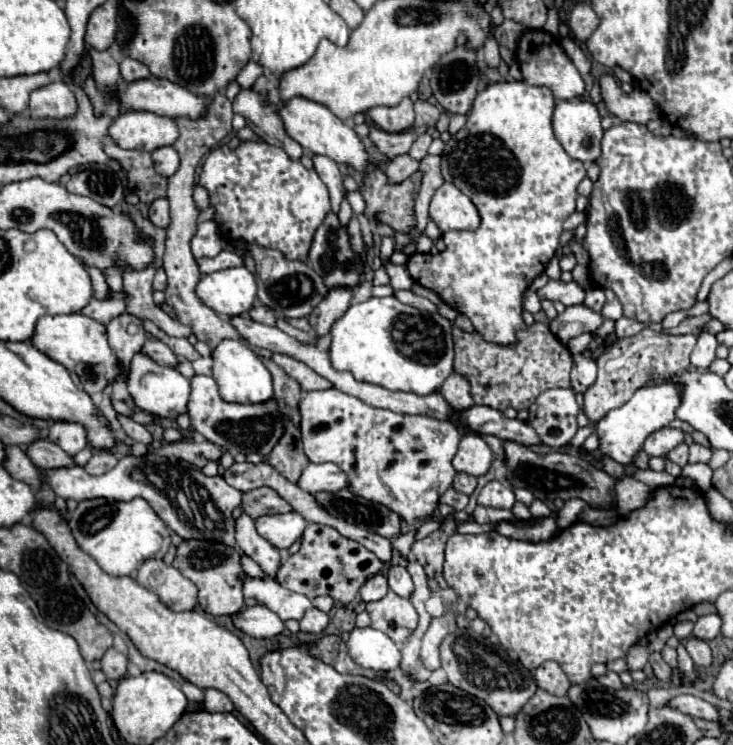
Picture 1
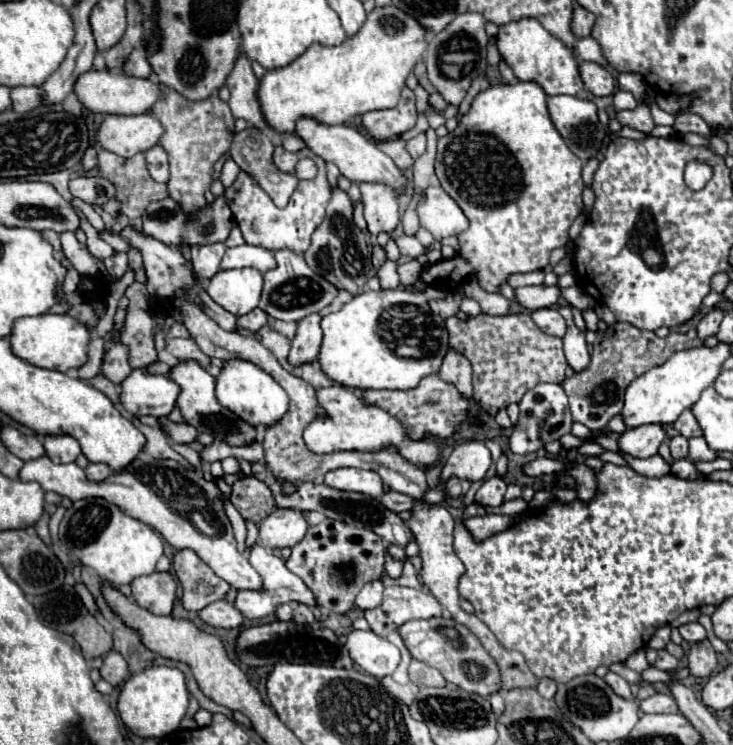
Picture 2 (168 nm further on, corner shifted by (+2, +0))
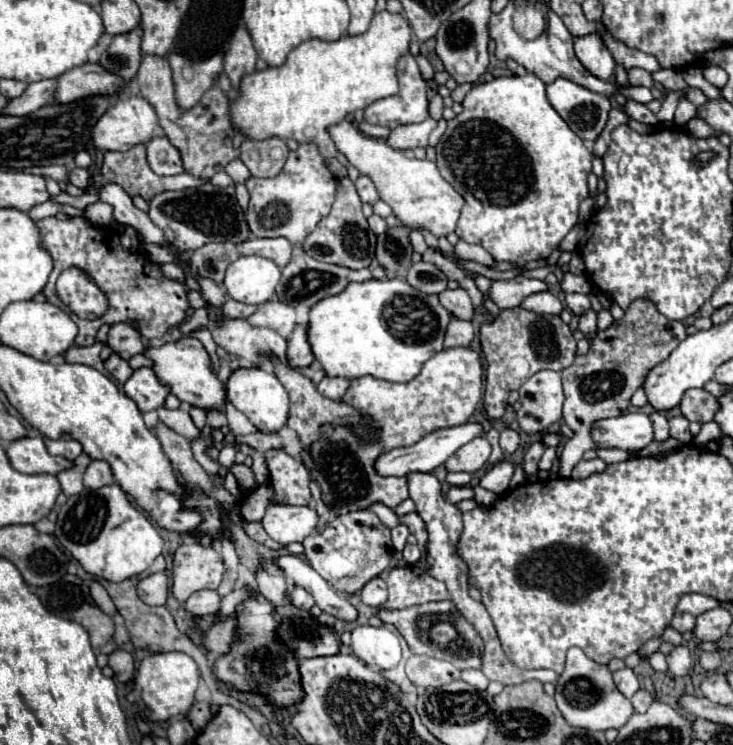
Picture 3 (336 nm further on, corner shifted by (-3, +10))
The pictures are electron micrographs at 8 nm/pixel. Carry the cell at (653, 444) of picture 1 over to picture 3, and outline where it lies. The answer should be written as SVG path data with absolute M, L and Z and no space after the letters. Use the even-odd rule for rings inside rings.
M629 412L593 422L591 436L597 448L621 448L625 452L633 452L651 444L653 426L647 414Z

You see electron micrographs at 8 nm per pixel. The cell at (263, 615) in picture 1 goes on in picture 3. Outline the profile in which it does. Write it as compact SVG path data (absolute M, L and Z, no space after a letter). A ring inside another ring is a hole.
M199 590L199 592L193 592L183 608L189 612L189 614L195 614L195 616L205 616L205 614L215 614L219 610L219 596L215 590Z

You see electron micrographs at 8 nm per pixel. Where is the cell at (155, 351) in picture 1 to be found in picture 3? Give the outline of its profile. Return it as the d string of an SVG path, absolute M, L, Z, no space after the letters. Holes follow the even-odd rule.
M121 322L121 324L111 326L107 344L123 360L129 360L135 354L141 354L147 348L147 344L141 340L141 334L137 332L137 326L129 324L129 322Z

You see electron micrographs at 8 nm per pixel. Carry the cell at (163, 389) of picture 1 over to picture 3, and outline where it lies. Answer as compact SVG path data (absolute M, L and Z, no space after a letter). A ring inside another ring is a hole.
M139 368L133 372L133 376L123 386L125 394L137 404L141 412L157 410L165 404L165 396L169 394L169 388L165 388L155 372L151 368Z

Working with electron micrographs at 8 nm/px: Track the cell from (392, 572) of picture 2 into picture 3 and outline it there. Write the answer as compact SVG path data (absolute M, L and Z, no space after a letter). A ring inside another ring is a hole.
M399 524L399 526L395 526L395 528L391 530L391 536L393 536L393 548L401 552L401 550L403 550L403 546L405 546L405 542L407 542L409 528L407 528L405 524Z

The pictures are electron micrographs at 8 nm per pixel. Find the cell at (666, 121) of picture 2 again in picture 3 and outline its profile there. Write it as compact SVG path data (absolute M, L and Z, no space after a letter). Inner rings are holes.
M631 68L629 70L629 82L631 84L641 84L641 86L647 86L647 88L653 88L653 78L649 72L645 72L643 68Z

